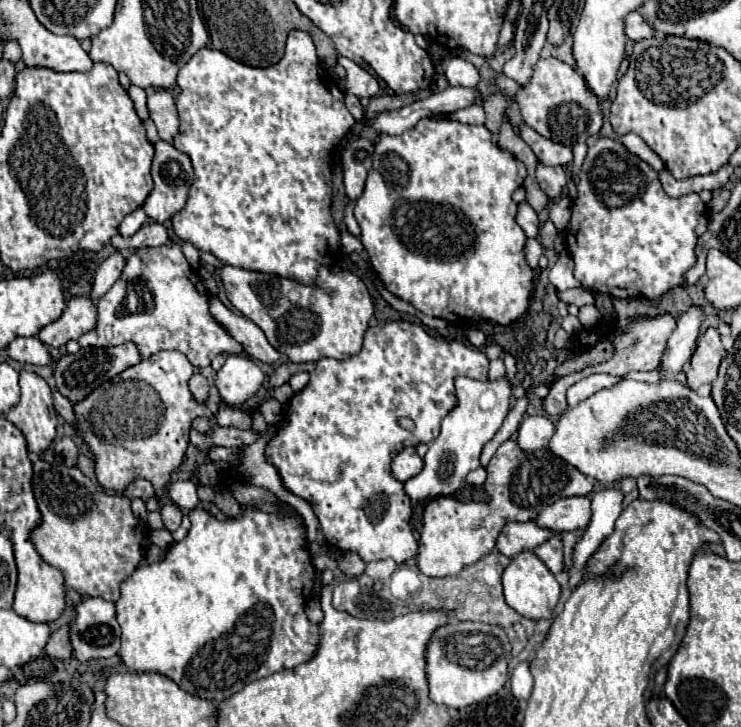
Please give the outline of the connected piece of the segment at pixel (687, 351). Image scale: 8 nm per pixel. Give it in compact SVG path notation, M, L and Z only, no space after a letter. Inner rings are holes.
M691 305L683 315L677 317L677 329L669 337L669 343L661 361L665 377L679 373L681 367L691 359L703 319L705 319L703 305Z

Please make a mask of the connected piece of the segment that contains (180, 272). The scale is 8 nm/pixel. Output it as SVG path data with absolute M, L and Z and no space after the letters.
M161 245L161 247L143 247L137 249L125 263L121 277L113 283L113 287L99 299L97 303L99 321L97 327L85 333L79 339L81 347L113 347L125 341L133 341L141 357L147 359L157 351L175 349L187 355L187 359L197 367L207 367L221 353L243 353L243 347L209 315L209 291L195 271L191 271L185 255L179 245Z

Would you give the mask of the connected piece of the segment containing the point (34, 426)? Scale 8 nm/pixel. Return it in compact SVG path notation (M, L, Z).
M21 373L21 401L5 415L27 439L27 449L35 455L43 453L57 431L57 415L53 395L47 381L35 373Z

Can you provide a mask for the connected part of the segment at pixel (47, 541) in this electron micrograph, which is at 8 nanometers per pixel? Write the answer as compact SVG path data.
M43 459L33 461L33 493L41 513L41 523L31 531L31 539L43 561L57 567L65 577L65 585L73 587L77 593L117 601L119 585L143 561L147 545L147 535L143 535L141 523L131 513L131 501L125 495L109 495L99 489L77 467L63 469L61 465L49 465Z

